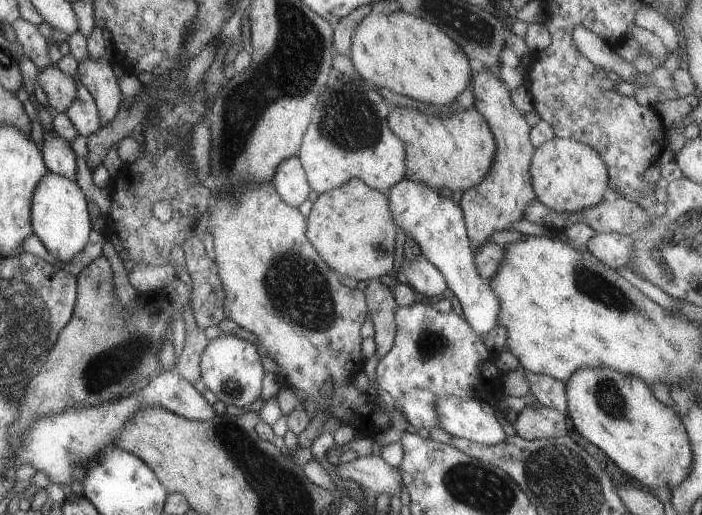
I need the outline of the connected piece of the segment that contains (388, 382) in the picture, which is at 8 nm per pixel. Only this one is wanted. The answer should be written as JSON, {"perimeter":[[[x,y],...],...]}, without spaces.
{"perimeter":[[[416,301],[410,306],[397,307],[395,323],[394,345],[379,360],[375,370],[379,388],[386,390],[394,398],[396,410],[406,418],[408,425],[412,424],[414,428],[426,428],[429,431],[440,426],[436,404],[442,396],[487,400],[501,393],[504,372],[496,366],[495,354],[463,316],[459,316],[455,311],[442,313],[428,302]]]}

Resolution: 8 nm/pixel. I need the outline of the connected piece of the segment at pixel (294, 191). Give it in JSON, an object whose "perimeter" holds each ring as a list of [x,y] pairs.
{"perimeter":[[[298,155],[282,160],[280,166],[276,168],[272,184],[282,200],[294,207],[308,200],[308,194],[312,192],[306,171]]]}

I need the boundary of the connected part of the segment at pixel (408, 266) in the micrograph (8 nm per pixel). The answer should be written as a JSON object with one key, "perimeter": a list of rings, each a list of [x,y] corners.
{"perimeter":[[[422,253],[412,262],[405,263],[403,267],[407,282],[416,292],[424,294],[427,298],[440,296],[448,288],[442,272],[434,264],[428,262]]]}

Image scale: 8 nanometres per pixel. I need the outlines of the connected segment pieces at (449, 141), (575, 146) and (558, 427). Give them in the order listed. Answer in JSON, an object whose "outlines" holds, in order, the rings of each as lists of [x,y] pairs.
{"outlines":[[[[474,106],[452,115],[434,118],[418,110],[394,108],[388,116],[388,126],[406,149],[406,177],[422,184],[426,182],[436,190],[448,188],[450,192],[463,193],[484,180],[494,160],[496,143],[486,119]]],[[[554,137],[535,149],[530,178],[536,198],[560,213],[572,213],[598,204],[608,194],[608,168],[594,148],[575,140]]],[[[527,406],[517,414],[514,426],[516,434],[531,441],[558,438],[568,435],[566,415],[546,406]]]]}

